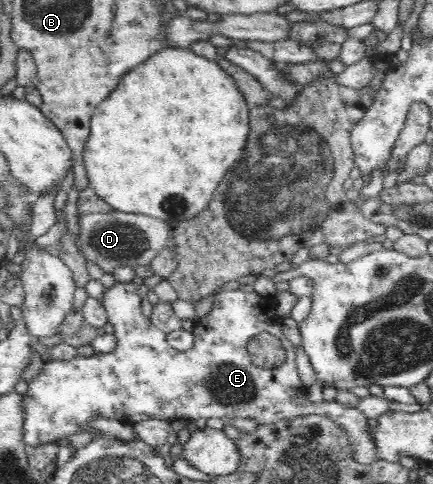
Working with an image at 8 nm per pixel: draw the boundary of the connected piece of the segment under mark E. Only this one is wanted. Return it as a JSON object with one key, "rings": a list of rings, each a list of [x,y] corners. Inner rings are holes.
{"rings":[[[132,281],[129,283],[116,282],[112,287],[108,289],[106,288],[103,295],[101,303],[103,304],[104,310],[107,312],[109,323],[112,324],[115,329],[114,335],[117,338],[117,347],[115,351],[112,351],[112,353],[106,353],[105,355],[100,354],[88,358],[79,356],[75,359],[72,359],[71,361],[48,362],[44,365],[44,367],[42,367],[40,375],[38,375],[36,379],[32,379],[32,381],[28,384],[28,389],[24,395],[24,402],[27,410],[24,423],[24,442],[26,442],[26,445],[44,445],[44,443],[56,442],[58,440],[68,438],[70,435],[75,434],[82,429],[86,429],[86,423],[88,423],[88,421],[90,421],[94,415],[102,415],[107,419],[115,419],[130,425],[134,425],[136,423],[140,423],[140,421],[145,421],[148,419],[174,421],[174,417],[182,417],[182,422],[193,422],[198,419],[221,419],[225,422],[231,422],[234,419],[250,419],[250,422],[256,423],[257,426],[272,426],[273,424],[283,422],[284,420],[317,414],[328,417],[328,419],[332,421],[332,424],[336,424],[340,430],[344,430],[344,433],[350,442],[351,450],[353,451],[352,459],[356,464],[359,463],[360,465],[374,465],[374,463],[378,463],[380,461],[381,457],[379,451],[376,448],[376,442],[374,443],[374,437],[372,437],[372,433],[370,433],[370,421],[368,421],[369,418],[365,417],[360,409],[340,405],[340,403],[336,403],[336,401],[327,402],[324,400],[308,400],[308,397],[306,396],[306,388],[304,388],[304,385],[302,385],[302,379],[300,379],[300,376],[298,376],[299,374],[296,365],[296,347],[290,341],[288,341],[288,339],[286,339],[284,336],[284,333],[282,333],[282,319],[277,315],[273,299],[262,297],[262,295],[258,295],[255,290],[252,291],[252,293],[246,293],[246,291],[240,291],[240,289],[234,289],[231,291],[228,290],[224,291],[223,293],[218,293],[218,295],[216,295],[212,310],[204,317],[197,319],[194,323],[194,347],[192,347],[192,349],[188,349],[188,351],[178,351],[178,349],[174,349],[174,347],[170,347],[170,345],[168,345],[168,341],[166,341],[167,334],[163,333],[161,329],[158,329],[152,325],[150,316],[148,314],[146,301],[139,296],[138,290],[138,285],[135,285]],[[263,331],[267,331],[280,340],[282,346],[284,347],[285,353],[287,354],[284,363],[282,365],[273,367],[272,369],[254,365],[250,360],[250,356],[248,356],[248,351],[246,350],[248,341],[250,341],[254,335],[258,335],[258,333],[262,333]]]}

